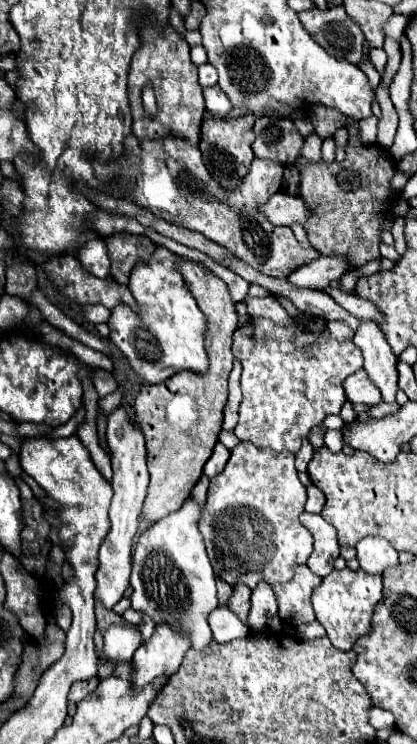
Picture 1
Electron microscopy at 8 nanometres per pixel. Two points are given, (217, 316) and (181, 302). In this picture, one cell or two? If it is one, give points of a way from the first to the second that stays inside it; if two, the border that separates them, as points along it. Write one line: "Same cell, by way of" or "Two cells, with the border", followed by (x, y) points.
Two cells, with the border (205, 341), (208, 329), (206, 315), (200, 310), (196, 299), (190, 294), (190, 290), (188, 290), (181, 275)

